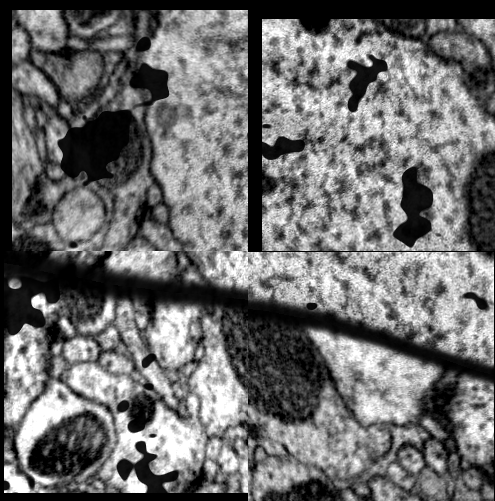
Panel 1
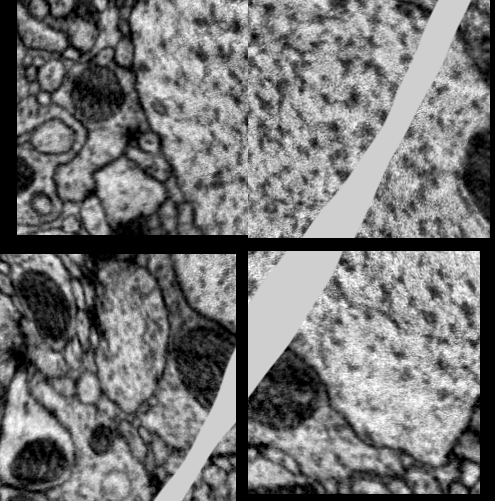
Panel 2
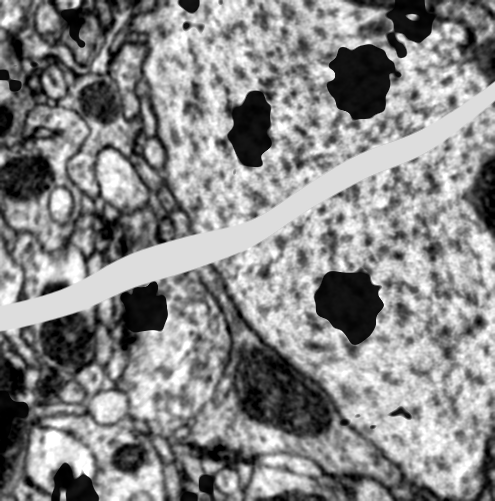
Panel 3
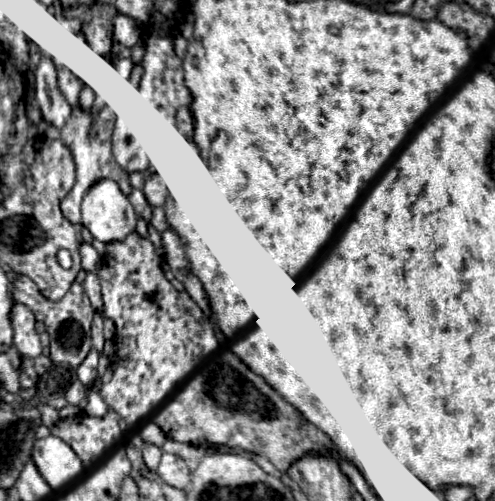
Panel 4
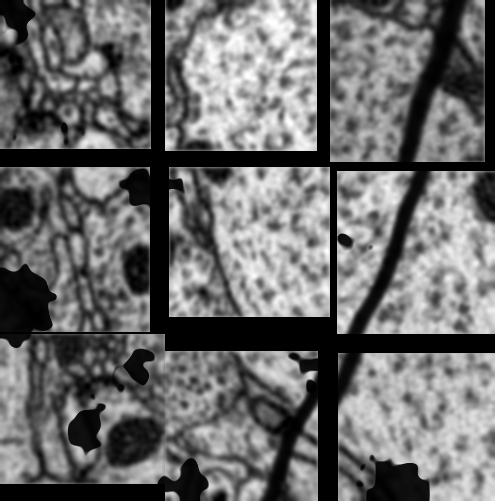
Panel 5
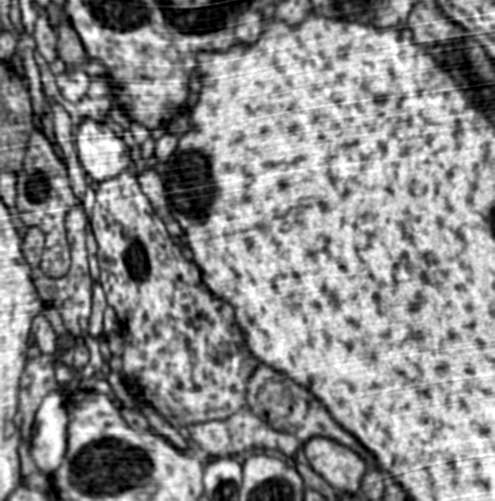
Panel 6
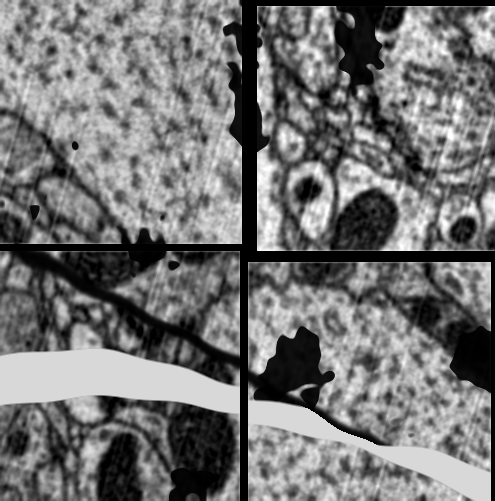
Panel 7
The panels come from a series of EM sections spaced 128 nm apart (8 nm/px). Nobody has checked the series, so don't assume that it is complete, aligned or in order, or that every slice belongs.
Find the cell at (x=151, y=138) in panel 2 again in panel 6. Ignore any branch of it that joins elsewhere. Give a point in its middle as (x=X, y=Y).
(x=167, y=145)

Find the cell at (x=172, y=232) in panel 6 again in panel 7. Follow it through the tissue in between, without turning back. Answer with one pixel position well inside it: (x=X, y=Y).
(x=156, y=423)

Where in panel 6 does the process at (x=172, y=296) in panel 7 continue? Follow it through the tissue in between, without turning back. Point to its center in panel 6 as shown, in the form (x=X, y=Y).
(x=140, y=26)

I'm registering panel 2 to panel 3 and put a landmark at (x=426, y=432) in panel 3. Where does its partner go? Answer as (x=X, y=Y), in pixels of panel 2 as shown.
(x=418, y=415)

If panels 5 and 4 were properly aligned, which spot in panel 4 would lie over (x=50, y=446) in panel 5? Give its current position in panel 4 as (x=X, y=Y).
(x=31, y=473)

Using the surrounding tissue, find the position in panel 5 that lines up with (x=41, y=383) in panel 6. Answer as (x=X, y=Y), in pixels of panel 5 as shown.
(x=56, y=380)

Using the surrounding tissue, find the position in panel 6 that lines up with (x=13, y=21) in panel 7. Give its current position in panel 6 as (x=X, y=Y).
(x=261, y=261)

